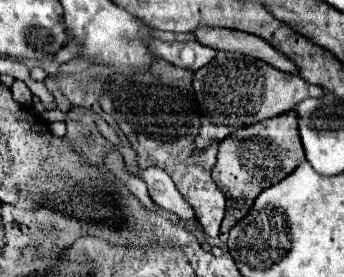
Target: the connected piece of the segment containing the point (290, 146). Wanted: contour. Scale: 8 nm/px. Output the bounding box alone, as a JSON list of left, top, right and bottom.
[212,111,304,243]

